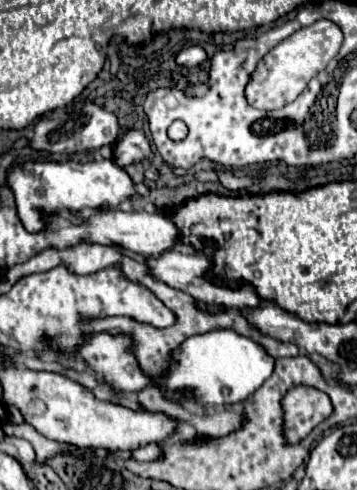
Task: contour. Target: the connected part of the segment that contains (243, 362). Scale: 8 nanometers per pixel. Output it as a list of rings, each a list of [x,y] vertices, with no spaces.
[[[214,329],[188,337],[170,353],[170,367],[152,383],[170,401],[194,401],[200,407],[220,407],[246,401],[274,371],[274,357],[250,337],[242,337],[232,329]]]

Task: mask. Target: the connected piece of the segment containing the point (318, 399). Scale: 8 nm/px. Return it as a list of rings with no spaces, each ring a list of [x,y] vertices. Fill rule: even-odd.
[[[294,387],[282,399],[286,441],[298,443],[318,423],[332,413],[332,403],[326,393],[312,387]]]

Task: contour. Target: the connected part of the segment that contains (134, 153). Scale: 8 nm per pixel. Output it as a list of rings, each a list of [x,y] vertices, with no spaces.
[[[126,139],[116,141],[116,143],[112,145],[112,151],[114,151],[114,157],[112,157],[112,159],[114,159],[120,167],[128,167],[128,165],[132,165],[132,163],[138,163],[138,161],[148,159],[140,147],[132,145],[132,143],[126,141]]]

